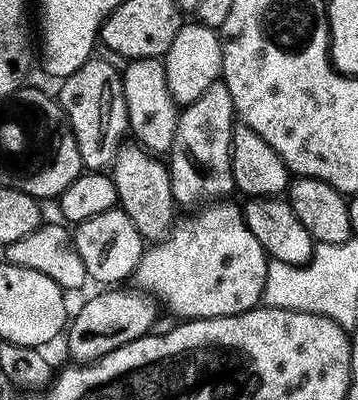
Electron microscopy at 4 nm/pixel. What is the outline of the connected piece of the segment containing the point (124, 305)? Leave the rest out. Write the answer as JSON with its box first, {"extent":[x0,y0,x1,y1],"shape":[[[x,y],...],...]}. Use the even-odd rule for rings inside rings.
{"extent":[65,289,157,364],"shape":[[[103,289],[100,295],[95,295],[79,312],[74,312],[69,326],[65,331],[67,351],[76,364],[94,363],[105,357],[105,353],[113,353],[121,345],[139,339],[148,334],[155,323],[155,307],[157,303],[146,291],[130,289]]]}

